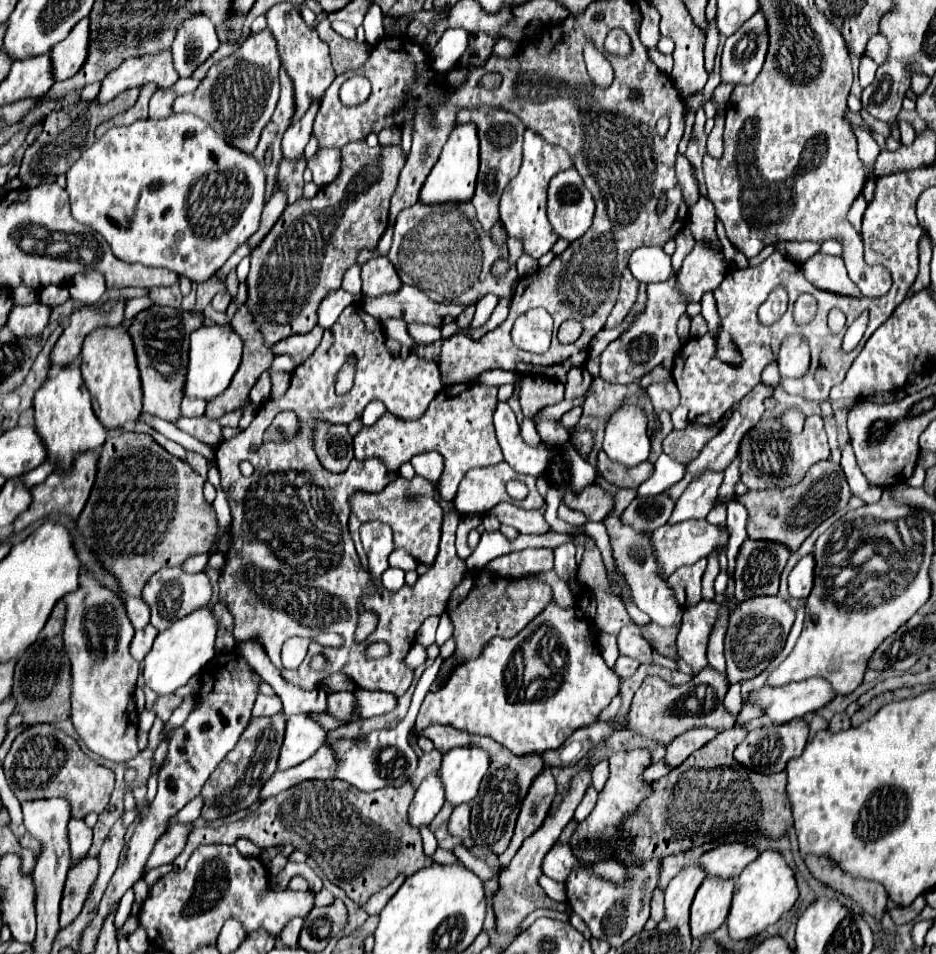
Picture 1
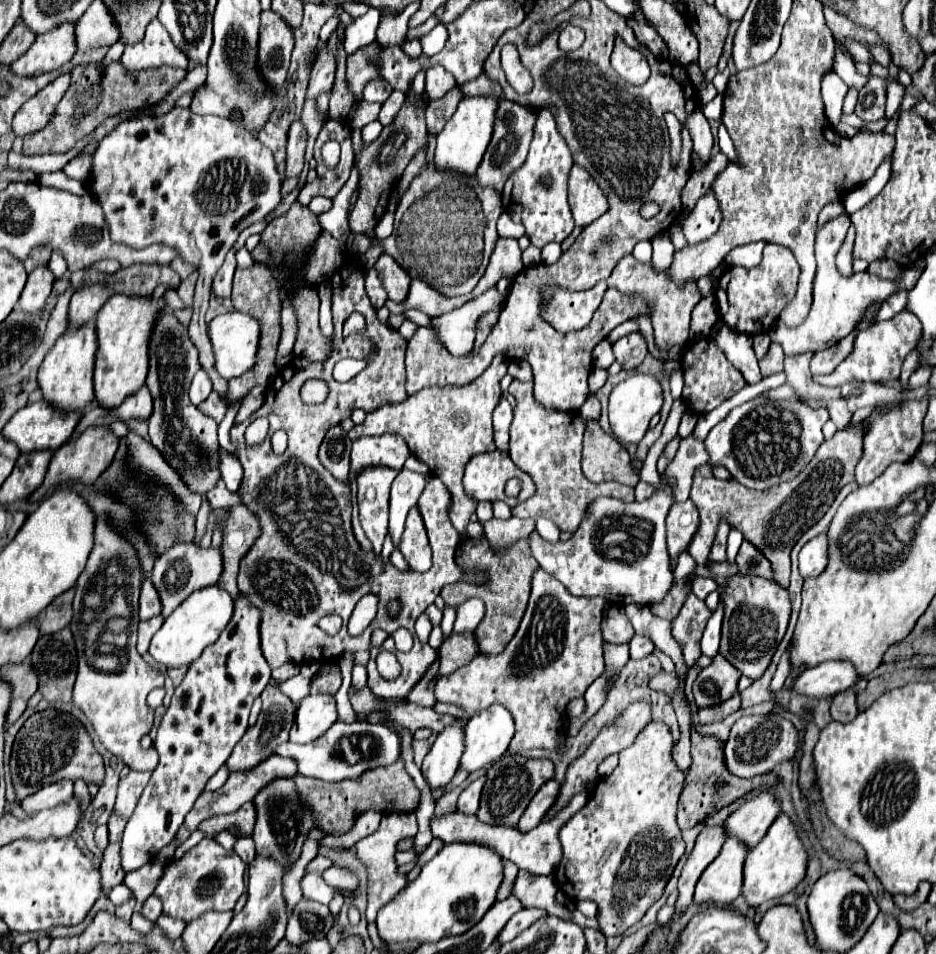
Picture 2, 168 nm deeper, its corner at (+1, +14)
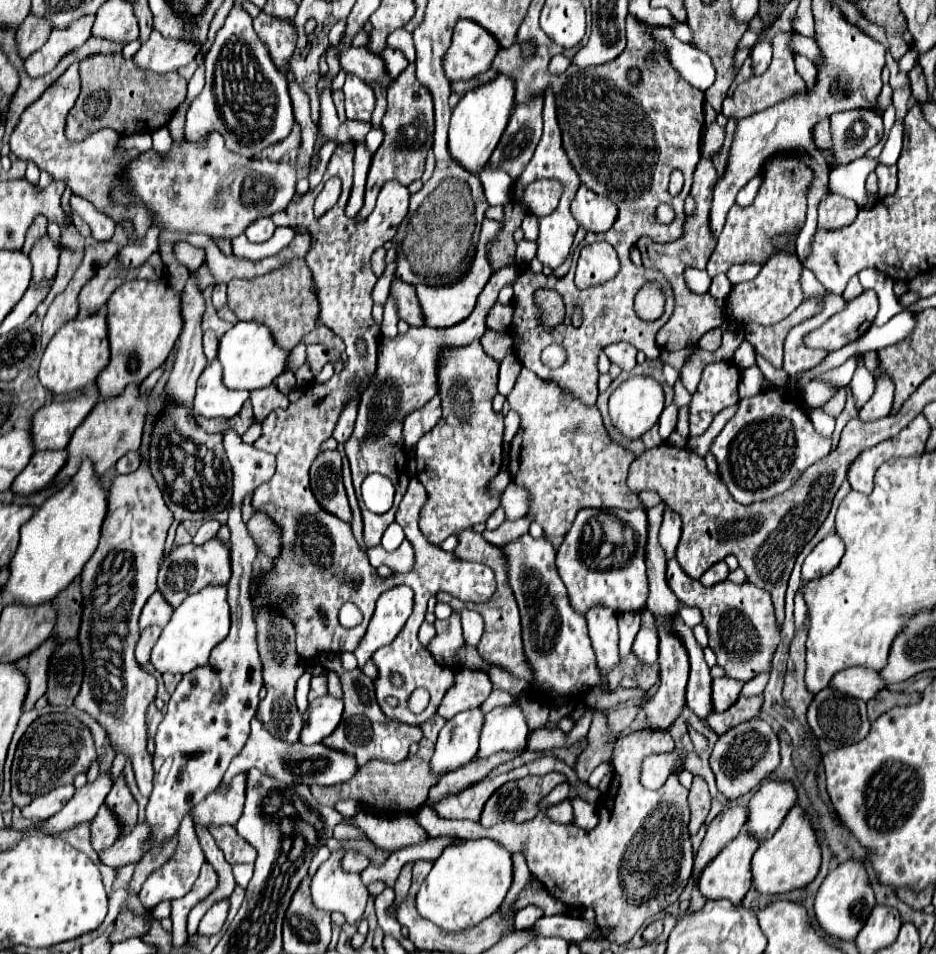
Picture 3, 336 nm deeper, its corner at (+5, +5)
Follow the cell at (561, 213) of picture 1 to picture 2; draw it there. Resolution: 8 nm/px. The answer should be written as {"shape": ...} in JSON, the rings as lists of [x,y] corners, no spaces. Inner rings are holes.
{"shape":[[[576,164],[570,170],[568,202],[574,214],[574,222],[580,228],[598,220],[604,214],[604,210],[608,210],[608,200],[600,186],[592,180],[592,176],[584,168]]]}

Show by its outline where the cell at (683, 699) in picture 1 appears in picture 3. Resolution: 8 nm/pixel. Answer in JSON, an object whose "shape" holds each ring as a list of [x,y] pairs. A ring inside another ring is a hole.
{"shape":[[[720,677],[712,681],[712,707],[716,713],[726,711],[730,705],[736,703],[740,689],[742,689],[742,681],[738,679],[730,679],[730,677]]]}

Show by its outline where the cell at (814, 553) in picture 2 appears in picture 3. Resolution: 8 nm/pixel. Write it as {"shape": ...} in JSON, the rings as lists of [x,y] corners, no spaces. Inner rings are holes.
{"shape":[[[830,533],[804,559],[802,581],[812,581],[812,579],[820,579],[828,575],[840,563],[842,555],[844,555],[844,543],[840,541],[838,535]]]}

